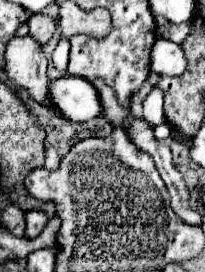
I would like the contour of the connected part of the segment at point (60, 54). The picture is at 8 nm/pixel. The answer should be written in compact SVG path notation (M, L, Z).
M60 40L58 46L56 46L54 52L52 52L52 64L54 64L56 70L66 72L66 68L68 68L68 54L70 54L70 44L68 44L68 40Z

